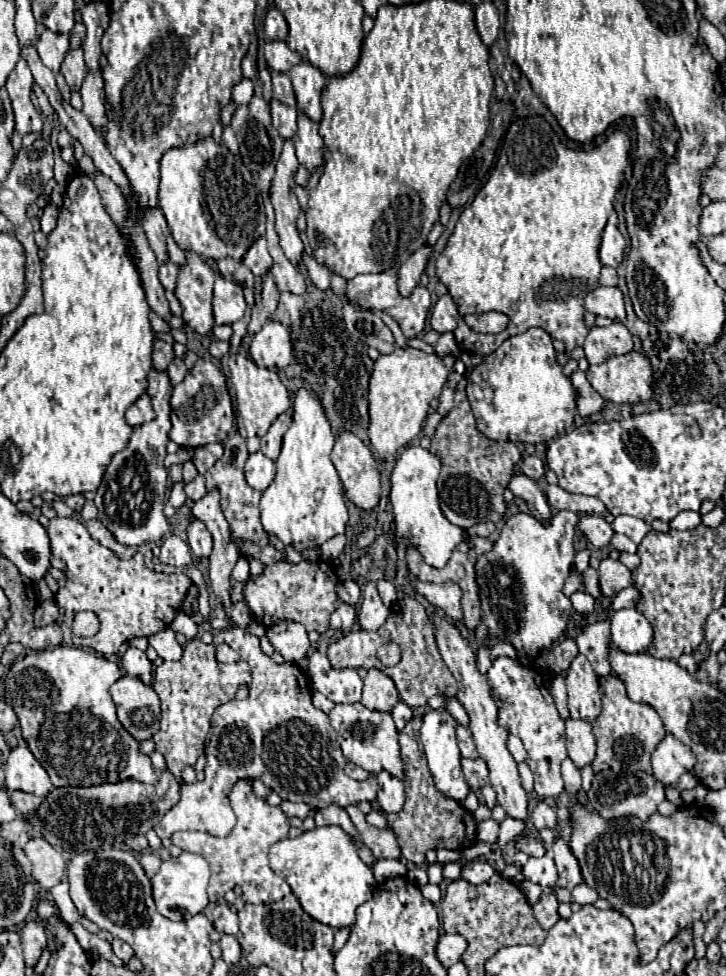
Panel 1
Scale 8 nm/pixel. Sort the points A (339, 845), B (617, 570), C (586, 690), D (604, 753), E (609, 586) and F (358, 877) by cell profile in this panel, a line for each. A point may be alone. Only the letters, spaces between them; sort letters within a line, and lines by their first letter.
A F
B E
C
D

